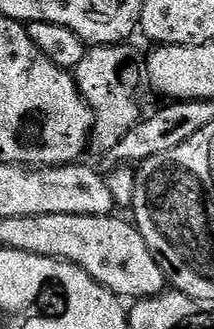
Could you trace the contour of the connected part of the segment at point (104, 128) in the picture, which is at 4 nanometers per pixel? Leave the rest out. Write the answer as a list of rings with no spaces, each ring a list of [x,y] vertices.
[[[118,44],[116,46],[90,46],[85,51],[83,60],[79,60],[77,69],[72,71],[74,80],[77,82],[79,92],[85,98],[93,112],[93,132],[91,135],[91,150],[97,156],[103,156],[135,124],[143,117],[141,102],[137,99],[137,93],[143,86],[143,62],[133,55],[132,45]]]

